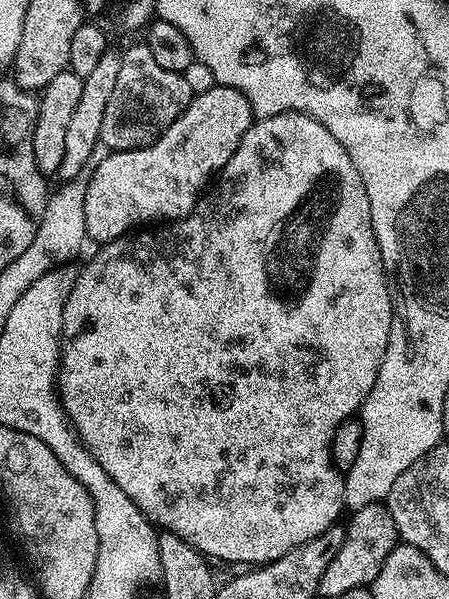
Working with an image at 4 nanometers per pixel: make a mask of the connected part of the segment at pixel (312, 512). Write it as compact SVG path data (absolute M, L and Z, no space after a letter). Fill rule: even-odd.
M277 113L271 117L263 117L255 120L249 131L244 135L240 147L228 159L221 173L217 174L216 180L209 186L208 191L203 192L198 198L198 204L194 206L194 212L187 217L173 222L169 227L158 227L155 233L142 231L134 237L127 235L116 241L109 241L107 245L101 246L98 254L87 263L81 266L78 279L74 284L66 306L64 307L64 323L62 324L62 360L58 370L58 395L62 398L62 405L66 408L66 415L70 424L82 438L86 449L108 471L112 480L120 486L120 491L140 507L140 511L155 526L163 527L169 533L180 535L192 547L196 547L207 558L218 561L239 561L242 567L261 567L269 561L280 559L280 555L288 555L292 547L300 547L300 543L308 543L308 539L316 539L328 527L339 524L341 513L346 509L346 479L334 467L334 460L330 458L330 444L332 435L336 435L336 427L340 423L351 420L361 410L362 404L366 402L366 396L372 391L376 383L376 375L380 371L380 363L384 359L384 351L388 347L390 328L392 327L392 315L394 314L394 303L392 300L392 289L388 284L386 267L382 263L380 247L376 243L376 235L372 231L372 219L370 218L370 204L368 195L364 191L364 183L360 179L360 171L356 171L356 163L340 147L336 135L328 131L316 119L309 117L307 113Z

